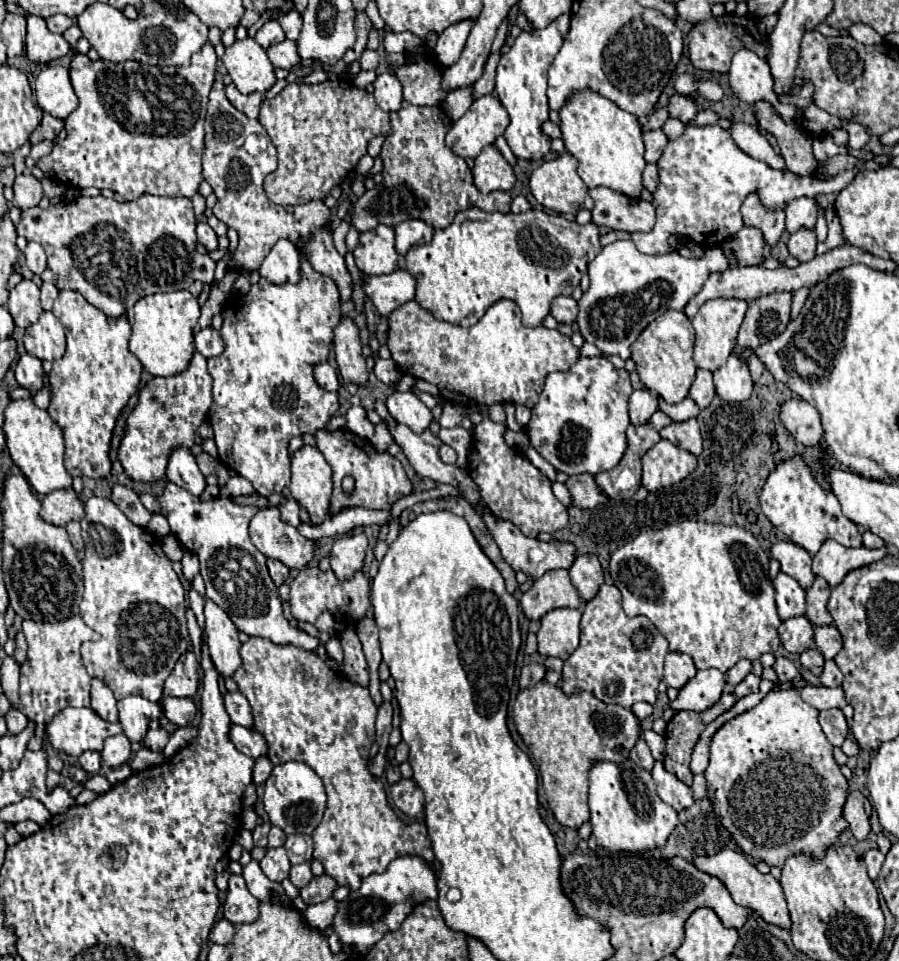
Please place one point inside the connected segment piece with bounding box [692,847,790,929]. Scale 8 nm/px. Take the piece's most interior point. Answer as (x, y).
(762, 893)

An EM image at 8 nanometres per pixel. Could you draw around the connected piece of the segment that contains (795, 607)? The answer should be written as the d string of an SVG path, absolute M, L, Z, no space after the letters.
M780 573L774 579L774 589L776 589L776 607L782 621L806 613L806 599L804 599L806 591L800 587L796 579L792 579L786 573Z

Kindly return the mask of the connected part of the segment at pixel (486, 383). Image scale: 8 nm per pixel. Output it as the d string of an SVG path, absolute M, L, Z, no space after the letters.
M510 299L496 301L486 315L474 327L458 327L446 321L438 321L430 311L422 309L418 303L408 301L388 317L390 323L390 341L388 349L392 359L400 367L402 373L412 373L418 379L438 385L440 397L448 403L456 405L494 405L494 403L514 403L524 407L534 407L542 387L544 377L554 371L568 371L580 357L580 349L572 345L570 337L562 335L558 329L546 327L526 327L520 321L520 309Z

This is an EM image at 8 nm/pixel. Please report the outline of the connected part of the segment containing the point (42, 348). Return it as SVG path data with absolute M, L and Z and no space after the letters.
M44 311L38 321L26 329L24 345L30 355L40 357L42 361L60 359L66 349L62 323L50 311Z

